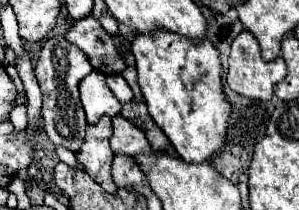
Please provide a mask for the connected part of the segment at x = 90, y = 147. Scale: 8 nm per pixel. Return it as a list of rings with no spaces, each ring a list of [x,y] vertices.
[[[101,117],[95,125],[87,125],[85,143],[81,147],[81,155],[77,155],[77,161],[85,167],[89,177],[97,181],[107,193],[117,191],[117,185],[111,179],[113,161],[113,151],[109,147],[111,135],[113,135],[111,117]]]

